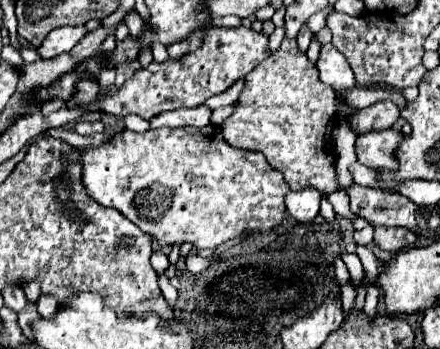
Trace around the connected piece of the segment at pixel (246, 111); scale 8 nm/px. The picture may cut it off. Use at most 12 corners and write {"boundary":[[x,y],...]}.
{"boundary":[[284,38],[220,128],[290,190],[342,188],[334,90]]}

